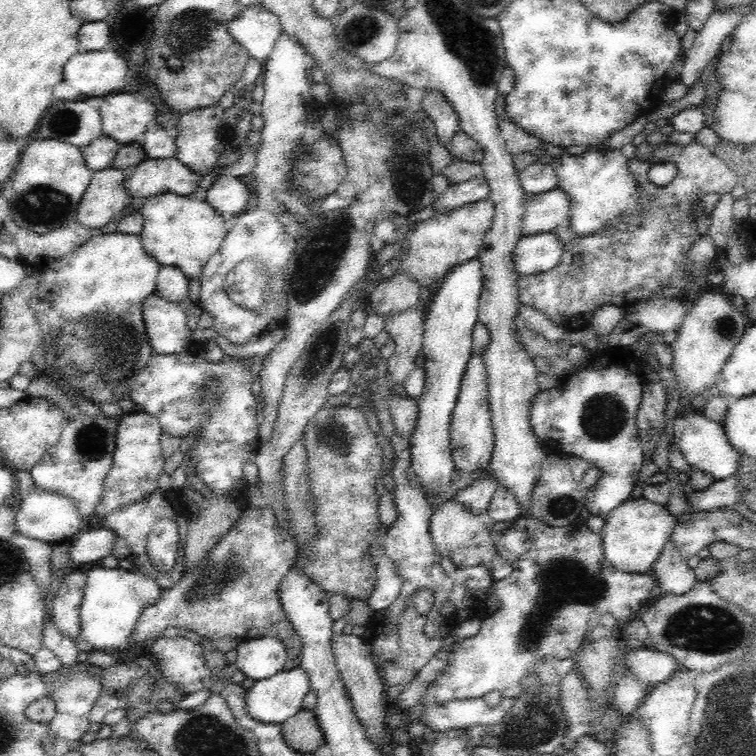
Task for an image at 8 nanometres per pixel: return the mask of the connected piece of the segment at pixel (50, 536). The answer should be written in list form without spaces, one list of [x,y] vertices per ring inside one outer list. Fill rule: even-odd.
[[[34,486],[20,498],[15,519],[18,533],[36,538],[36,540],[44,540],[44,542],[60,542],[60,540],[71,540],[79,532],[78,529],[83,518],[78,514],[69,498]]]

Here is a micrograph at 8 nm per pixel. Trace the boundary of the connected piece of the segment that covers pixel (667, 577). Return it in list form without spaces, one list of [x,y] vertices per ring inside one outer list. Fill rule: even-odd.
[[[671,538],[664,543],[653,566],[662,593],[684,594],[697,581],[694,570],[682,558]]]

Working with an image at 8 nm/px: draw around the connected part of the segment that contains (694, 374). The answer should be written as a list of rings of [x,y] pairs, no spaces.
[[[705,290],[690,305],[678,330],[676,342],[672,344],[674,362],[671,366],[681,396],[691,398],[693,394],[706,390],[726,364],[746,331],[744,316],[738,314],[731,296],[722,292]]]

